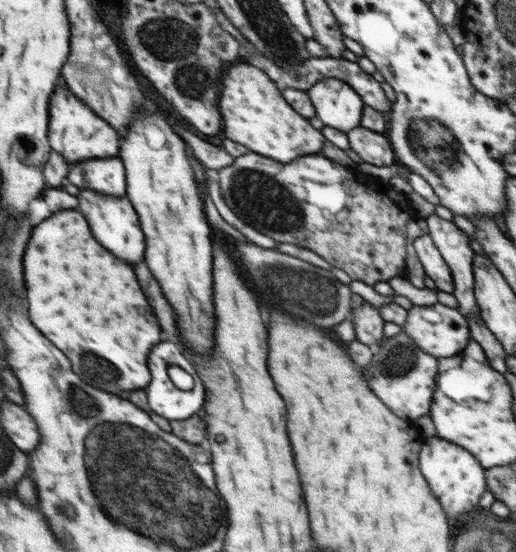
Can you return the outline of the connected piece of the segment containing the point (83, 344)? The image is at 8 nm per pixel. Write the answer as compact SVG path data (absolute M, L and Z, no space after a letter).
M70 209L58 211L34 227L24 253L24 281L34 325L38 325L38 329L42 329L42 333L58 345L58 349L66 349L66 353L74 357L78 377L108 393L134 391L150 383L146 359L150 349L160 343L158 321L136 281L132 267L110 255L98 241L94 241L82 213Z

